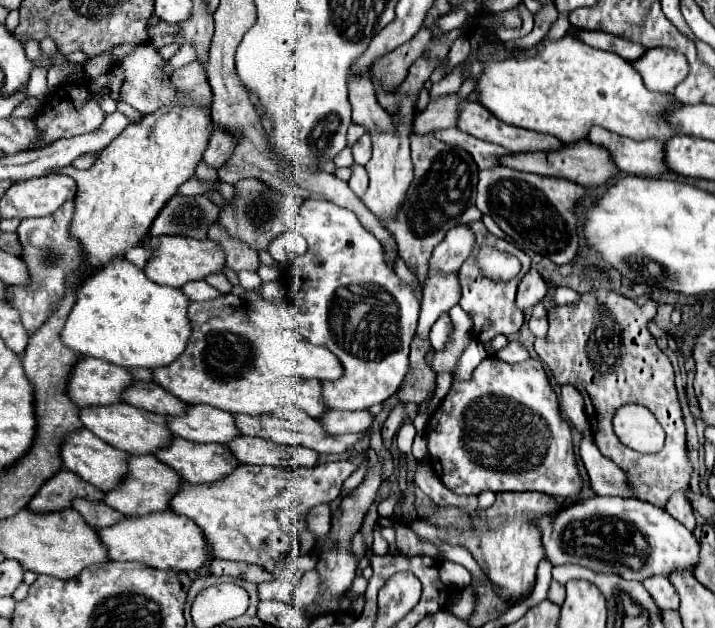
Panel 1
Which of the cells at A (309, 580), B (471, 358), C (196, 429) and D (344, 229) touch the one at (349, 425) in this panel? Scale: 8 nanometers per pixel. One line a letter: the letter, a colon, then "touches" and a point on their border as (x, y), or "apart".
A: apart
B: apart
C: apart
D: touches (348, 409)

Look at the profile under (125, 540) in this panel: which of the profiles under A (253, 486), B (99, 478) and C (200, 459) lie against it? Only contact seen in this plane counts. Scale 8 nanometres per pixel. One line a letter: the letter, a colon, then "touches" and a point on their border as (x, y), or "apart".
A: touches (199, 527)
B: apart
C: apart

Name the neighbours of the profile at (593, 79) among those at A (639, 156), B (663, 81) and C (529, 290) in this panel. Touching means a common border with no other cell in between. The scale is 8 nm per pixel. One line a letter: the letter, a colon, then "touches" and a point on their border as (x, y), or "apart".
A: touches (623, 135)
B: touches (645, 84)
C: apart

